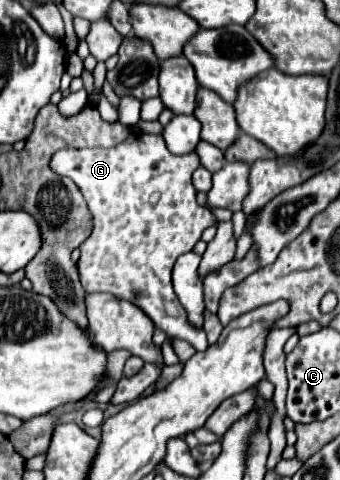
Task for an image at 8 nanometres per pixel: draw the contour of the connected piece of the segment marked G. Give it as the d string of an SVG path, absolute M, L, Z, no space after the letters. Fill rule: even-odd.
M132 134L126 142L114 148L64 148L54 154L52 168L54 172L72 178L82 190L88 208L94 216L92 234L80 244L80 260L78 272L80 282L86 292L110 292L122 300L132 302L156 324L156 328L164 330L170 338L180 338L190 342L196 350L206 350L206 332L194 324L190 324L188 314L176 300L172 290L172 266L176 258L184 252L190 252L194 244L200 240L202 230L216 224L216 218L210 210L198 206L196 190L192 186L192 172L200 166L200 158L196 152L176 156L166 148L162 136L154 134ZM166 304L174 304L178 316L170 316L166 312Z

